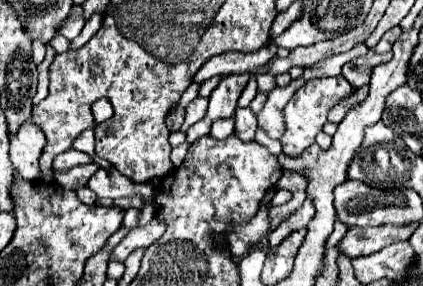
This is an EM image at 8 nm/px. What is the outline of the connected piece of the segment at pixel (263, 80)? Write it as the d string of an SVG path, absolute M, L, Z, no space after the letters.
M260 74L256 76L258 91L270 92L276 87L275 76L271 74Z

